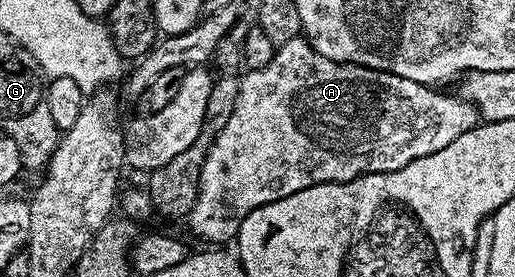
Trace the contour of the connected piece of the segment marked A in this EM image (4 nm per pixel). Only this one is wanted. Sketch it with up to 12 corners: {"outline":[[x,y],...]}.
{"outline":[[298,39],[248,70],[187,224],[400,173],[469,101]]}

